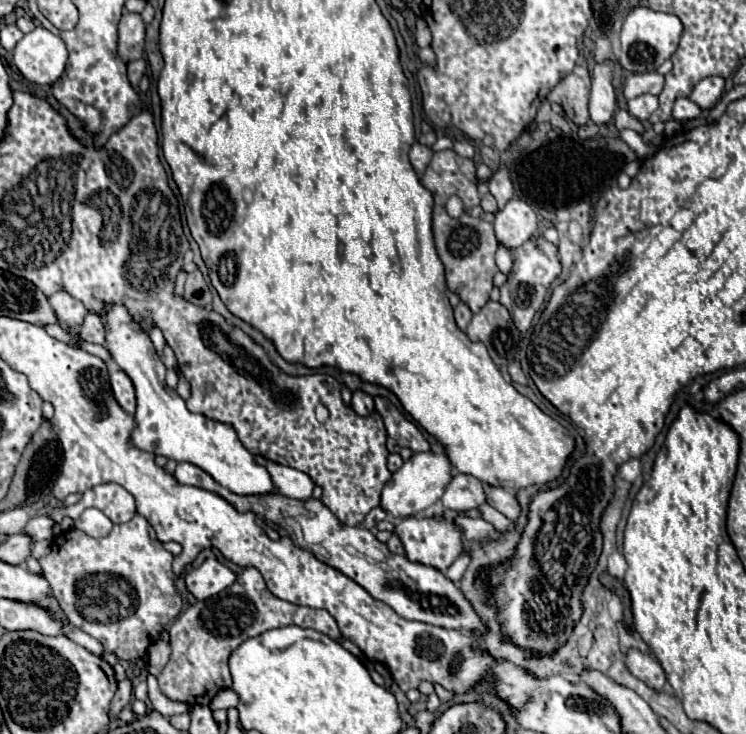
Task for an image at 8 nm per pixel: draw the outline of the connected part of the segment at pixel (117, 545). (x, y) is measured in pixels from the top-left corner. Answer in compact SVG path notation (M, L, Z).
M136 513L128 523L114 525L114 529L100 539L88 537L78 529L70 529L56 535L50 553L40 559L40 565L66 619L88 635L96 637L104 645L104 651L114 653L120 661L134 661L144 657L150 643L160 637L160 633L176 619L182 609L182 597L178 595L174 585L172 559L174 555L162 547L150 523Z

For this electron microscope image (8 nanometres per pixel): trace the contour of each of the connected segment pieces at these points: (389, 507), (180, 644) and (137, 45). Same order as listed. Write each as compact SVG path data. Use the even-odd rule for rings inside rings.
M434 451L414 453L386 483L382 491L380 507L388 511L392 517L410 517L410 515L422 513L424 509L428 509L432 503L436 503L442 497L446 485L452 481L450 467L452 465L446 453L434 453Z
M246 567L236 577L234 585L230 585L228 589L206 601L194 603L170 625L168 633L170 633L172 655L158 677L158 685L162 693L174 701L182 701L190 705L196 703L208 705L218 691L232 687L232 677L228 675L230 653L242 641L256 637L258 633L264 633L268 629L286 627L286 625L316 629L332 637L334 641L342 639L342 633L334 617L326 609L302 607L278 599L268 591L260 571L254 567Z
M124 13L118 27L120 39L118 39L118 53L128 63L134 59L140 59L144 53L144 21L138 13Z

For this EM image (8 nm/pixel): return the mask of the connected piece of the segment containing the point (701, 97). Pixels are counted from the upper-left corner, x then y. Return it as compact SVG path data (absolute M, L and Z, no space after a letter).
M714 75L714 77L706 77L704 81L696 83L690 99L692 99L700 109L706 111L706 109L712 109L712 107L718 103L722 91L724 91L724 79L718 77L718 75Z

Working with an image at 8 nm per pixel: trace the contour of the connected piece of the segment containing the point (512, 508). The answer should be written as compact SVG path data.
M488 487L486 493L488 493L488 503L490 503L494 509L498 509L498 511L500 511L502 515L506 515L510 521L516 521L516 519L518 519L518 515L520 515L520 503L518 503L514 491L512 491L512 495L510 495L510 491L506 491L506 489L502 489L502 487Z

